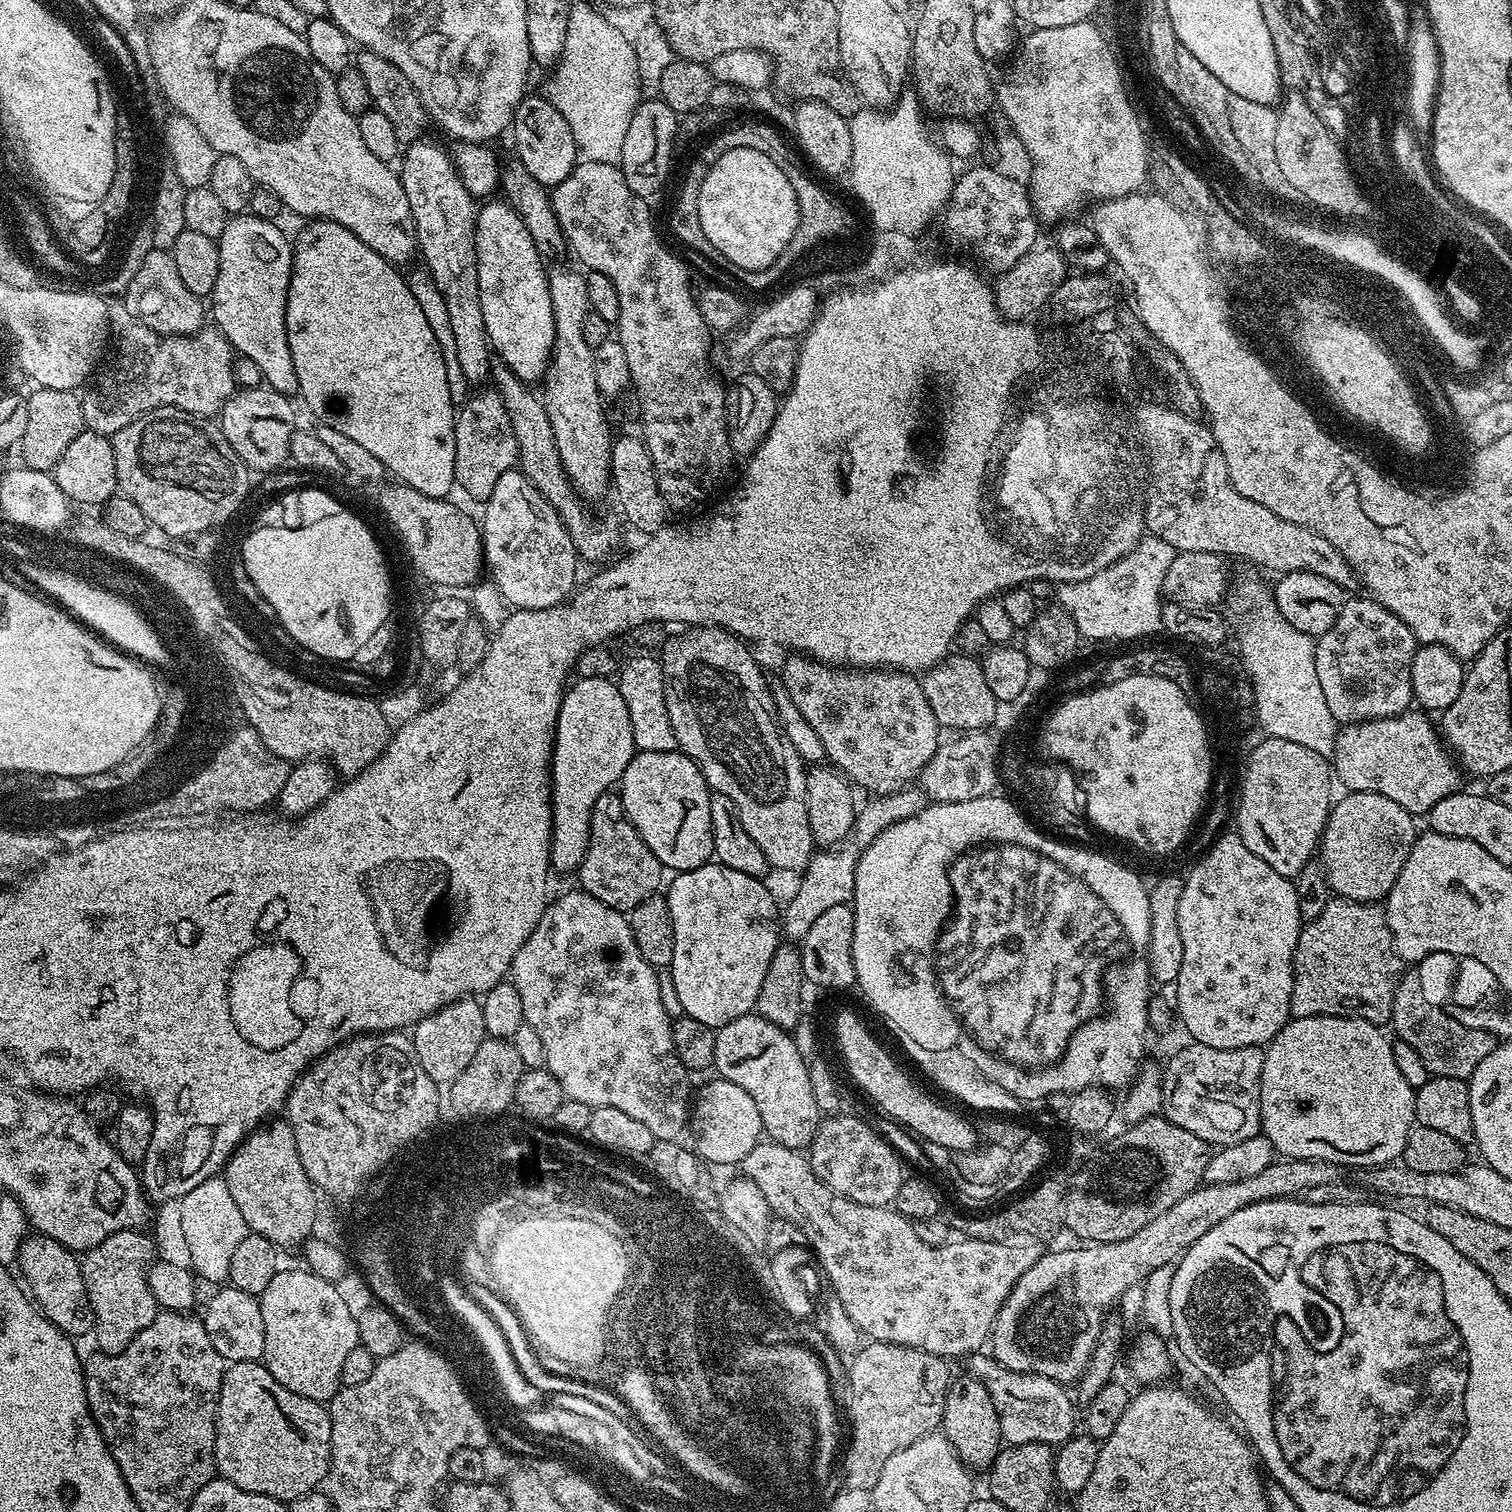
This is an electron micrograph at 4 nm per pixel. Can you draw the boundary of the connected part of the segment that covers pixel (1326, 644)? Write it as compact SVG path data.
M1345 599L1334 626L1330 626L1330 630L1326 630L1326 634L1322 634L1316 640L1314 667L1318 669L1318 683L1322 686L1326 707L1340 726L1387 716L1401 716L1414 704L1410 682L1410 662L1414 662L1418 642L1410 626L1406 626L1406 622L1398 618L1398 614L1390 614L1390 610L1386 610L1386 606L1382 606L1376 600L1363 599Z

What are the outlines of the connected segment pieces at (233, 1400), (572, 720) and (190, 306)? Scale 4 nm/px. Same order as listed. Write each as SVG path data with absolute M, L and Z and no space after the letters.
M238 1362L228 1364L224 1369L220 1394L216 1398L216 1437L214 1438L214 1454L216 1455L216 1471L225 1480L247 1492L273 1496L275 1500L291 1502L308 1492L315 1492L327 1481L328 1467L332 1457L332 1415L321 1401L302 1398L302 1394L294 1394L294 1390L286 1390L274 1374L260 1362Z
M606 676L577 679L575 683L564 693L556 719L556 741L552 744L552 849L548 863L553 873L575 873L579 869L588 849L594 802L598 802L604 792L619 785L620 776L638 751L634 730L630 730L630 714L616 683Z
M163 248L150 250L148 261L140 268L141 276L131 282L130 290L132 315L137 324L144 324L160 336L193 336L206 324L206 304L203 299L190 294L189 288L178 275L171 251Z

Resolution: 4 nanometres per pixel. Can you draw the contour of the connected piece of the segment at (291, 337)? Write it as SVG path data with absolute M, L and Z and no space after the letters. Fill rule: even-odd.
M309 219L308 224L300 233L294 236L294 251L292 254L292 277L288 287L288 301L286 302L286 338L290 342L290 358L294 358L294 374L298 374L299 399L304 399L308 403L308 408L323 423L329 424L334 430L358 442L389 473L392 472L397 481L401 484L409 484L418 494L426 494L430 498L439 500L451 497L456 484L454 470L455 456L455 424L457 417L457 405L452 405L454 390L450 382L446 382L446 362L442 362L442 350L438 346L438 338L434 338L434 330L430 330L418 302L414 299L414 294L410 294L410 285L402 275L401 269L397 265L391 264L382 254L370 250L354 230L346 230L333 220Z

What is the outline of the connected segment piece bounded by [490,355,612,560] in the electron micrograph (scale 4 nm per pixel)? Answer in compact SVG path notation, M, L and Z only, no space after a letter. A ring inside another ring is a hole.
M493 355L492 357L490 380L495 390L500 393L502 402L505 404L506 412L509 414L514 436L517 439L519 471L524 472L526 478L530 478L530 482L534 482L534 490L538 490L542 494L542 498L546 498L546 502L550 502L550 506L554 506L554 510L562 518L566 530L572 535L572 541L576 543L577 553L579 553L583 559L584 556L588 560L602 559L604 552L608 552L612 548L612 536L584 509L587 508L585 501L577 496L574 486L562 466L562 458L558 458L558 446L554 442L554 430L550 430L550 418L544 409L543 399L541 399L537 393L535 396L535 394L532 393L533 389L525 384L523 380L520 380L518 374L514 374L514 370L510 370L510 366L506 366L506 362L502 362L502 358L498 355Z

